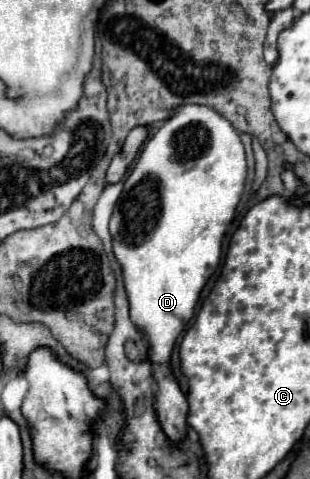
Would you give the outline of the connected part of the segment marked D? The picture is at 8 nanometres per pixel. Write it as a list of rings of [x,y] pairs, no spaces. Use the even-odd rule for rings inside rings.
[[[188,104],[180,106],[172,118],[144,144],[142,154],[124,182],[122,196],[110,220],[114,256],[124,272],[124,286],[130,300],[130,316],[150,342],[150,360],[154,366],[158,422],[174,446],[180,446],[188,430],[188,402],[182,394],[172,368],[170,352],[178,334],[192,320],[202,288],[216,272],[222,254],[226,226],[234,218],[248,176],[244,144],[234,126],[216,110]]]

